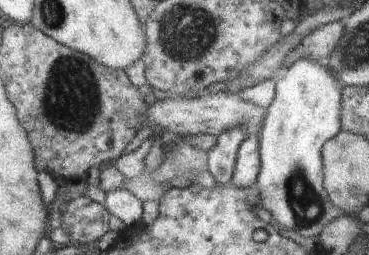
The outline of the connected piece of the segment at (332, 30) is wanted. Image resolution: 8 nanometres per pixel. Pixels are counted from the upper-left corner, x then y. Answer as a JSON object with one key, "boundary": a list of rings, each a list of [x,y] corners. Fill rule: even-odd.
{"boundary":[[[332,22],[326,26],[320,26],[311,30],[307,37],[304,37],[294,52],[290,52],[284,67],[292,64],[296,59],[310,59],[318,63],[325,63],[333,53],[336,43],[341,39],[344,28],[340,22]]]}

